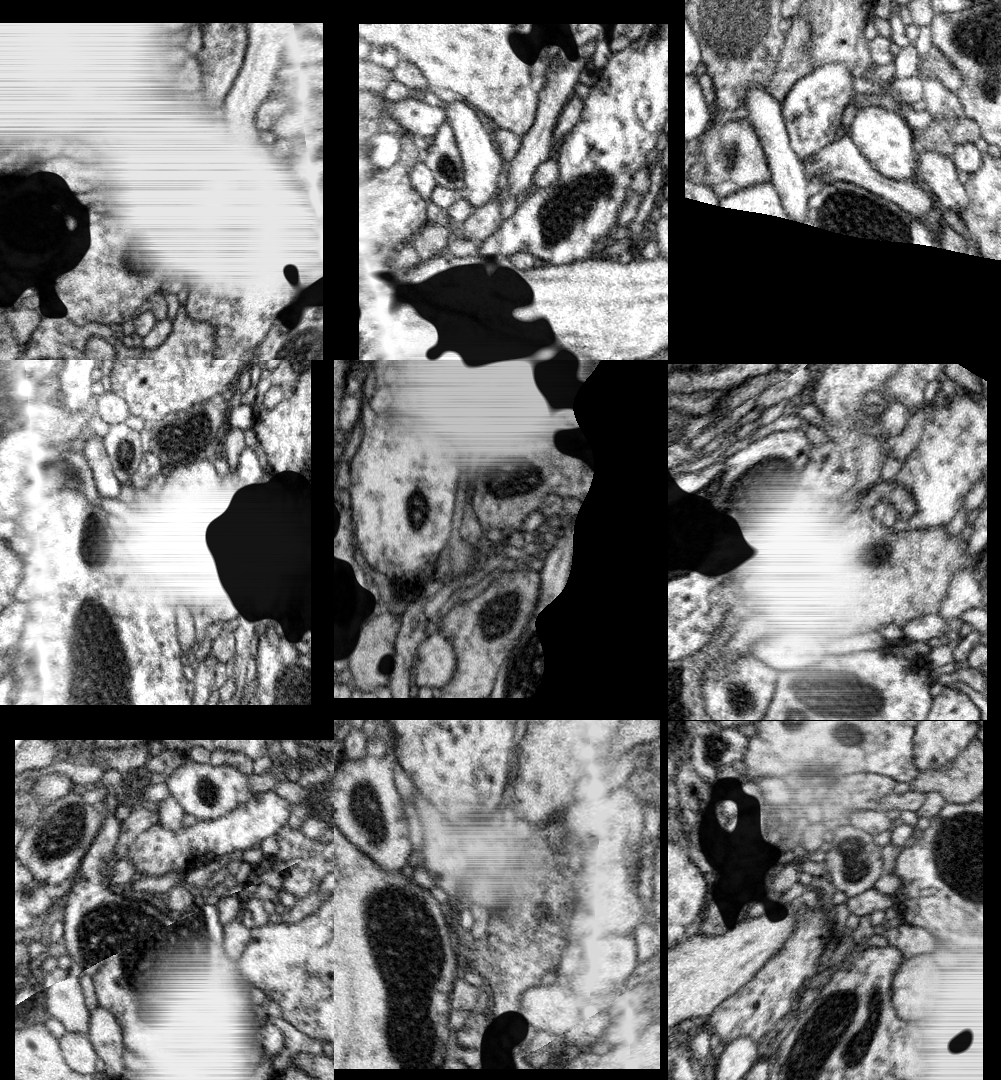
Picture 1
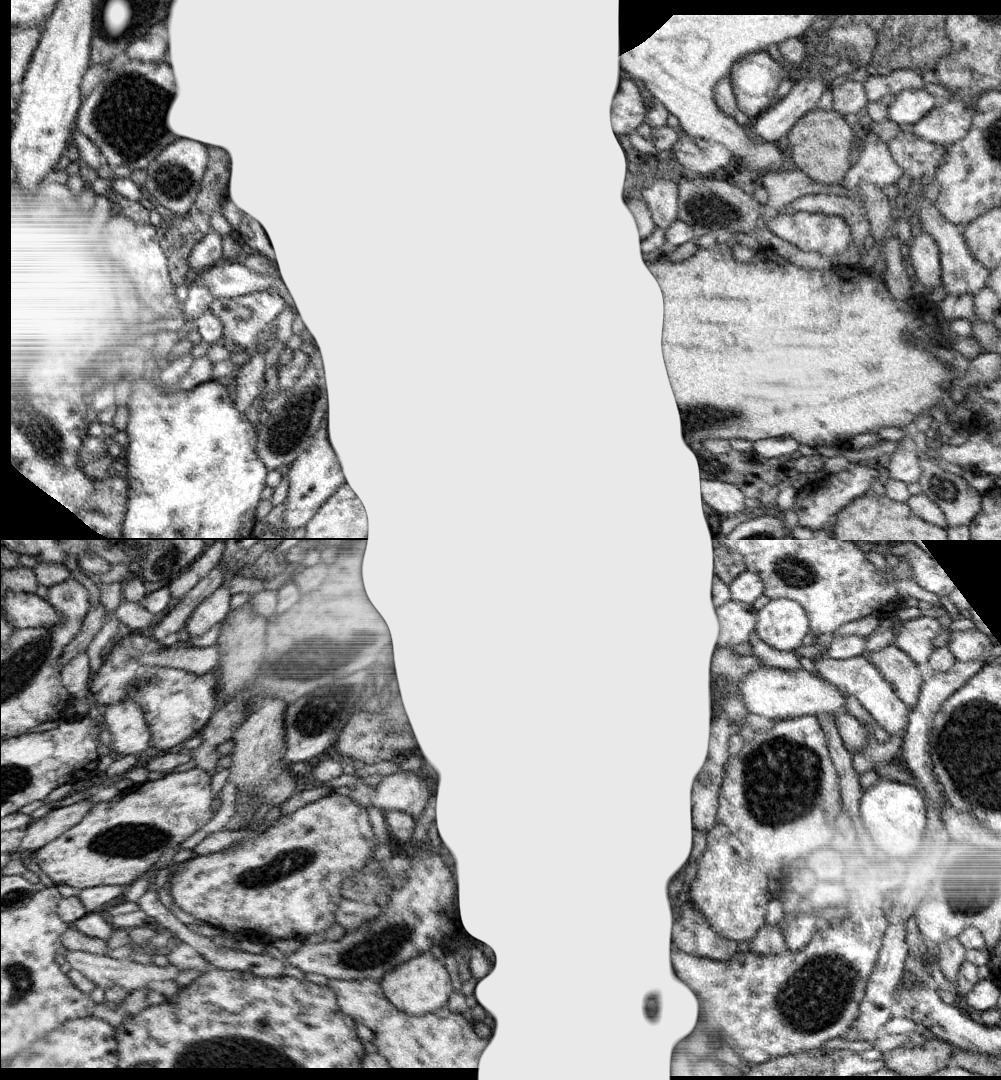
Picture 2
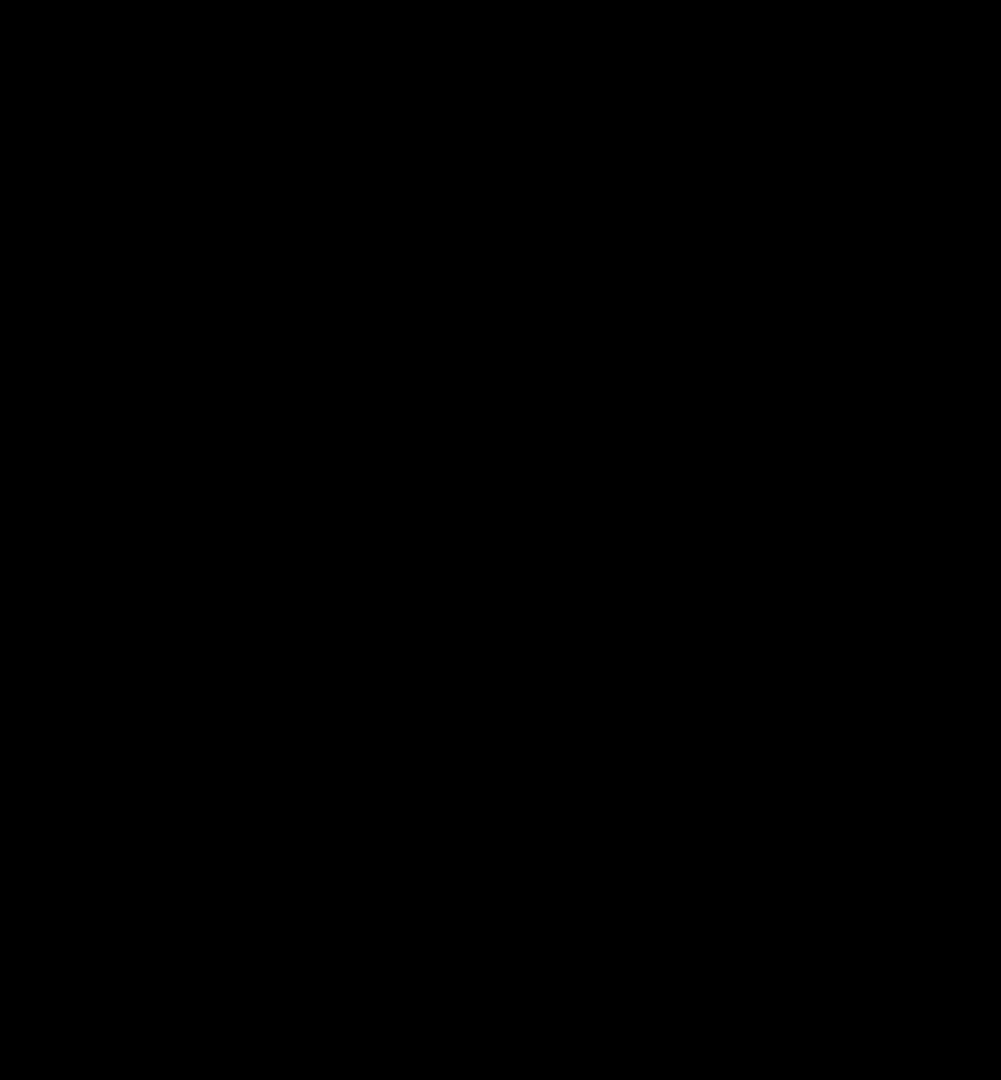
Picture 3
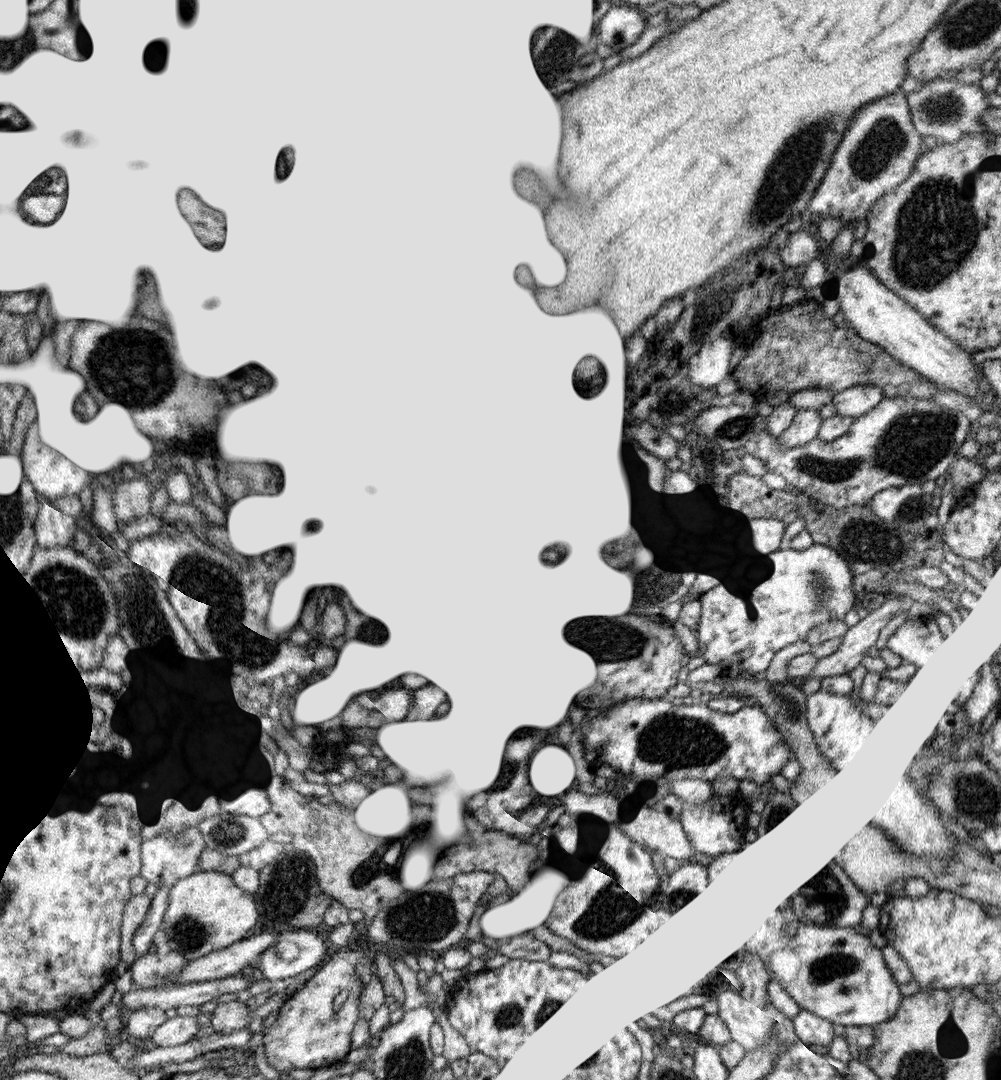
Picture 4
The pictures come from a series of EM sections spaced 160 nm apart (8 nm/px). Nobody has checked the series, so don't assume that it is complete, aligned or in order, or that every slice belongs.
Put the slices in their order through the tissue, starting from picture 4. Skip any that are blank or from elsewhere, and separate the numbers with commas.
4, 2, 1

